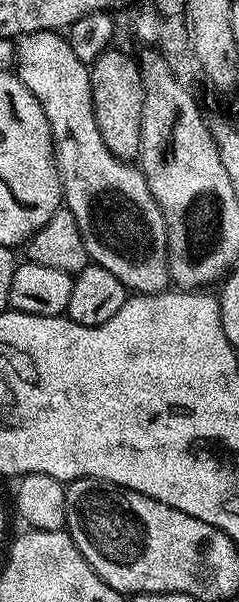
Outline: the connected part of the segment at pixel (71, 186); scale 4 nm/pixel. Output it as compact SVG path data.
M54 30L34 32L17 41L16 75L46 111L50 133L54 139L54 161L58 164L58 176L62 180L64 204L76 218L76 226L80 226L80 234L84 238L84 246L91 261L104 266L104 270L112 270L112 274L116 274L116 278L120 278L122 285L131 293L167 291L172 281L166 261L164 216L156 198L148 190L148 182L142 176L141 167L115 159L104 146L94 117L88 65L80 62L76 54L72 54L72 46L65 35Z

